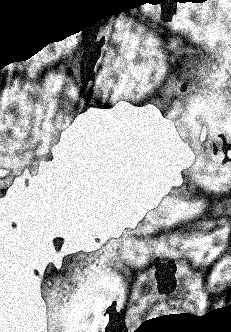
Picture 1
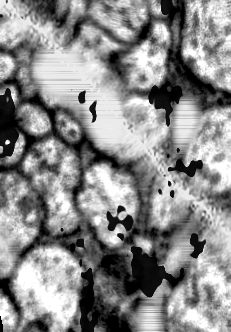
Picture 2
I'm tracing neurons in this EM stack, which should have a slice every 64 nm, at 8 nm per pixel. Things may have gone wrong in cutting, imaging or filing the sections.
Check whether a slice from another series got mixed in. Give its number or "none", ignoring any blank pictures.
none

